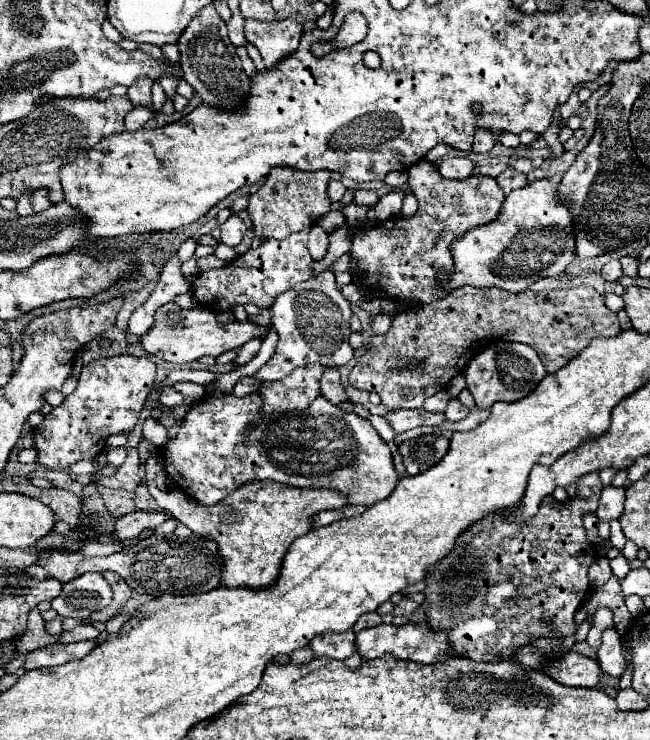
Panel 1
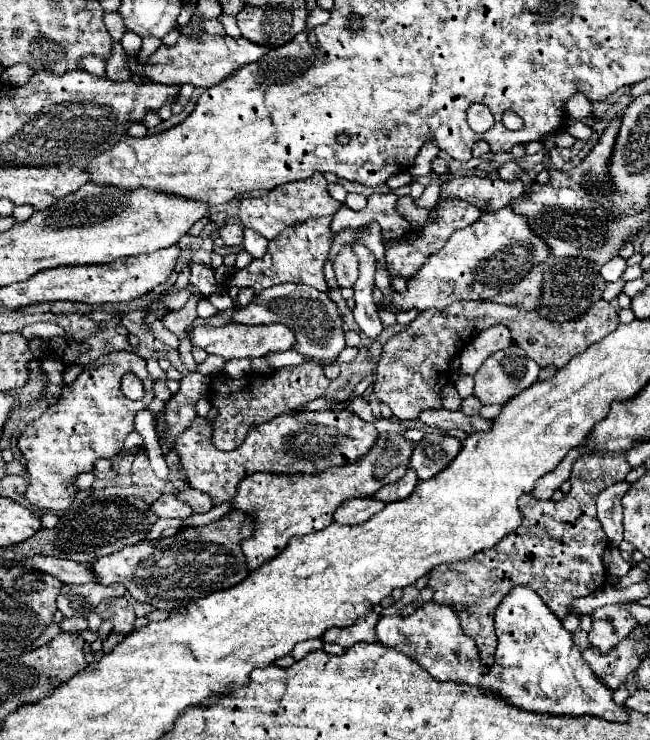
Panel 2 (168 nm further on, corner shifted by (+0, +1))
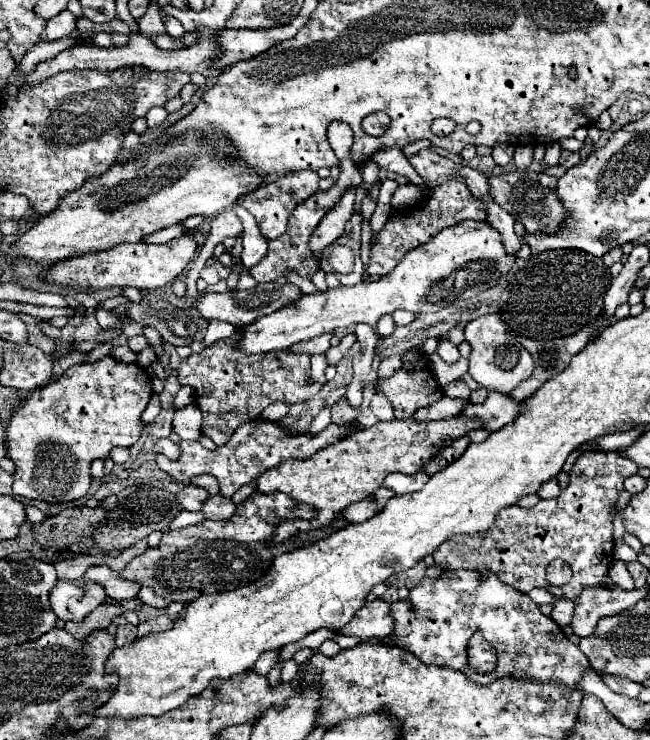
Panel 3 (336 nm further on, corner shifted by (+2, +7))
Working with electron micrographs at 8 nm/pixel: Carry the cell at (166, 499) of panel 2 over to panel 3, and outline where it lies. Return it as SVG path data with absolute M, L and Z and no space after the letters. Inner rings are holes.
M189 484L187 488L183 488L179 494L177 494L177 502L183 510L201 510L203 502L209 498L209 492L195 486L195 484Z

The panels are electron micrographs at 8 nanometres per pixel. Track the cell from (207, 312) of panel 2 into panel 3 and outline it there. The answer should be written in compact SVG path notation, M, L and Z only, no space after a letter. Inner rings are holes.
M212 320L209 322L207 334L205 334L205 344L211 346L217 340L223 340L232 336L236 332L236 328L224 321Z

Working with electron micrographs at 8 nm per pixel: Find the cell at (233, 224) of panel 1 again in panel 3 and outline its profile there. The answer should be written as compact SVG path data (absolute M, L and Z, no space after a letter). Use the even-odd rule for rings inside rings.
M223 210L213 222L211 222L211 234L209 238L215 242L215 246L227 238L227 236L239 236L243 232L241 220L233 210Z

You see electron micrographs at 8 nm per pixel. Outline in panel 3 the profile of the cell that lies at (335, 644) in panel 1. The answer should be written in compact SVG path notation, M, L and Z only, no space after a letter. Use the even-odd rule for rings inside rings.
M373 600L367 602L353 620L341 628L341 634L347 636L359 636L363 640L369 638L385 638L393 632L393 618L389 618L391 606L385 600Z

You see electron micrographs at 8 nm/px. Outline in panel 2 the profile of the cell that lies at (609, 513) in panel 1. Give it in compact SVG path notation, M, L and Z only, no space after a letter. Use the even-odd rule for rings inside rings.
M619 482L619 484L613 484L611 488L605 488L597 496L597 516L613 546L617 546L623 540L621 498L629 490L629 486L631 486L629 482Z

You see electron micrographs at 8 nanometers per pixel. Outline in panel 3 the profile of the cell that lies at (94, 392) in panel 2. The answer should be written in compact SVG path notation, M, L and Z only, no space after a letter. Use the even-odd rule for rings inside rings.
M111 356L77 364L65 370L55 382L35 390L25 398L11 414L7 426L7 456L15 462L13 492L23 498L45 500L45 502L69 502L87 494L91 486L91 462L95 458L107 458L115 446L129 448L143 436L141 414L151 398L151 378L139 364L125 364Z

